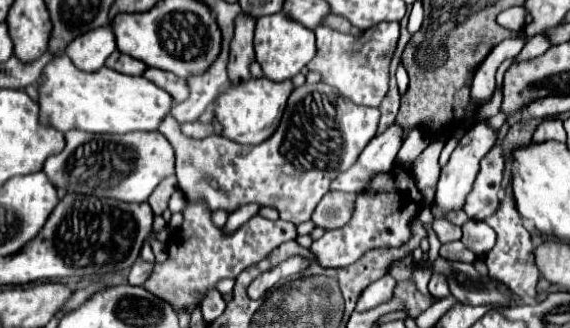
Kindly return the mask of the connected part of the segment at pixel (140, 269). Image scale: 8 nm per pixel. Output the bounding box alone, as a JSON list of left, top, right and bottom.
[128,262,154,286]

